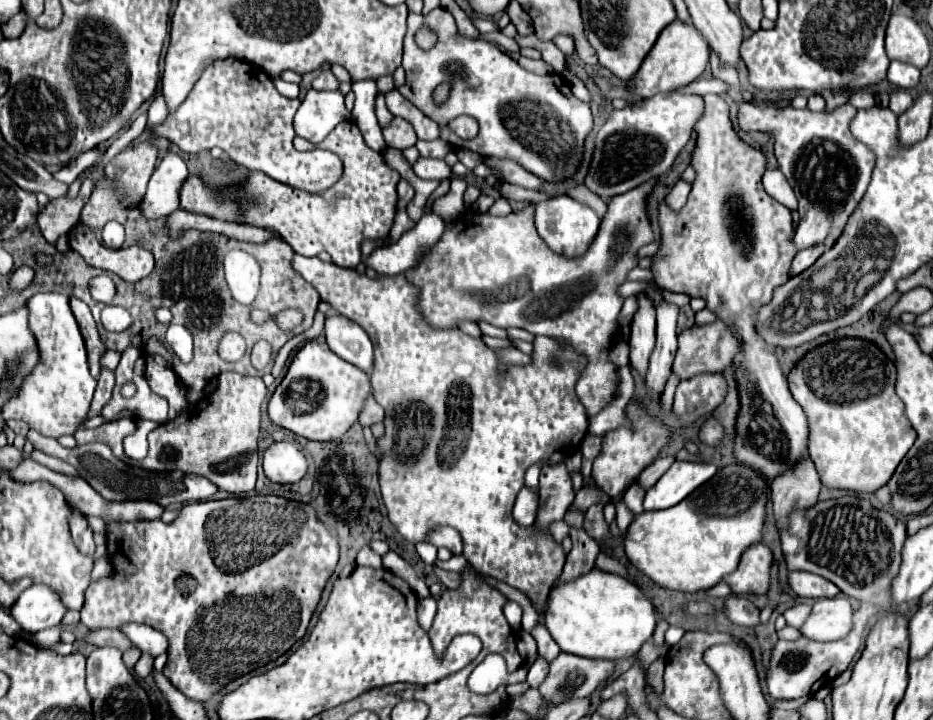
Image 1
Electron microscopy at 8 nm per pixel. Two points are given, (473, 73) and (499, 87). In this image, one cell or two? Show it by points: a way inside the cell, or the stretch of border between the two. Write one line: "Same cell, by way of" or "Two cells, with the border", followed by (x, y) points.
Same cell, by way of (490, 76)

